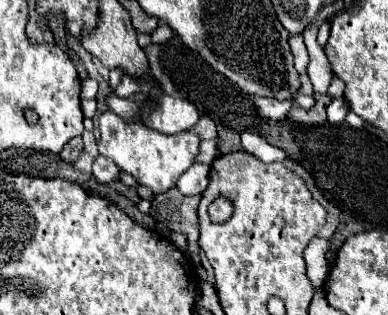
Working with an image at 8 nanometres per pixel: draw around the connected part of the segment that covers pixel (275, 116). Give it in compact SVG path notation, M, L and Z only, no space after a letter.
M262 96L254 98L254 106L256 106L258 116L268 118L268 120L282 120L292 105L293 103L288 100L272 100L272 98L262 98Z

